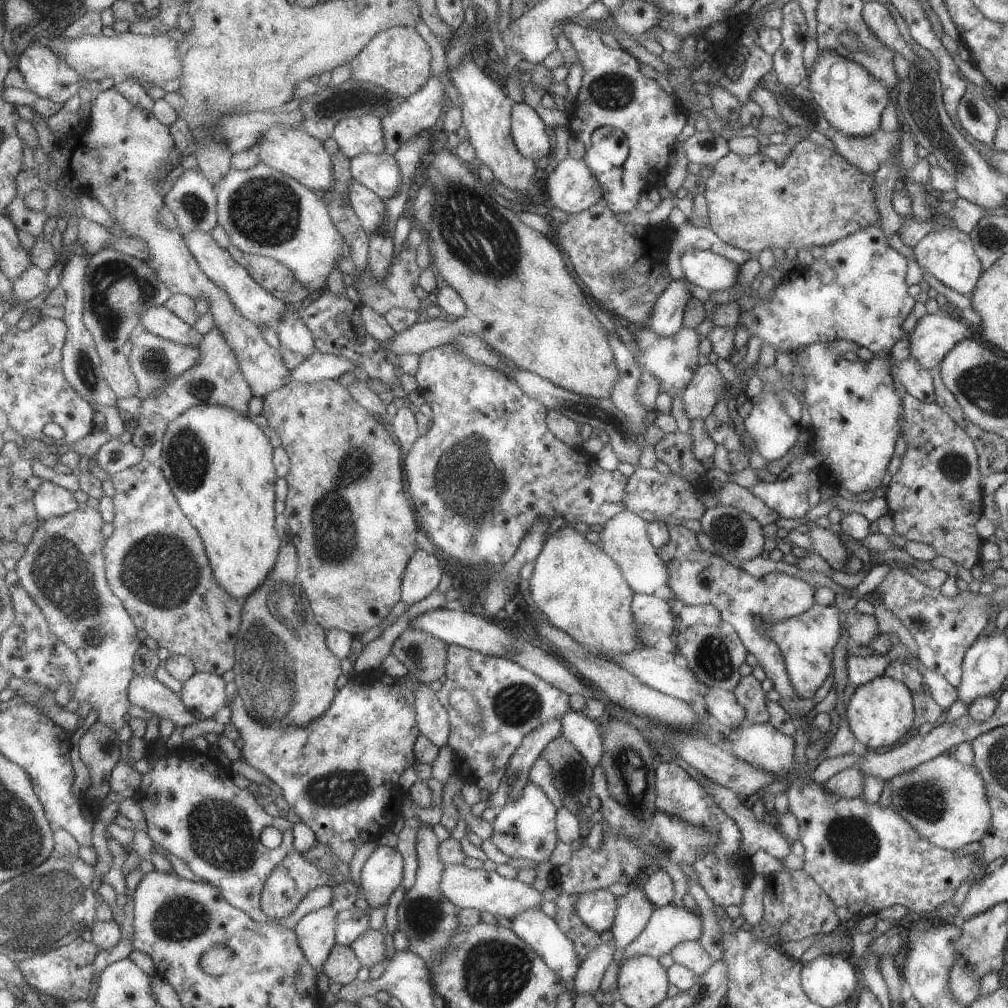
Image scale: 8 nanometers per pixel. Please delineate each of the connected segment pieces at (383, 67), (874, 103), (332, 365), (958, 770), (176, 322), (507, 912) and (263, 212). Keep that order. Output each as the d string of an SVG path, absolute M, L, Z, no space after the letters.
M393 27L380 32L372 42L352 60L353 78L356 81L369 81L385 90L409 98L420 91L434 74L433 53L424 36L413 27Z
M825 49L817 53L807 75L807 89L823 116L843 135L867 136L879 129L880 114L889 102L888 88L857 61Z
M317 349L311 357L303 361L295 370L292 377L295 381L316 383L325 379L336 379L345 372L353 372L357 368L350 358L324 353Z
M945 752L937 755L931 760L914 766L911 770L895 775L890 778L889 782L892 797L891 806L928 843L954 851L965 844L980 842L982 836L990 828L991 811L986 799L983 779L978 775L977 769L973 765L957 761L952 753Z
M165 305L147 307L140 322L152 333L184 345L199 346L204 337Z
M465 863L445 867L440 889L445 896L460 910L474 908L479 912L490 912L494 916L512 918L525 909L540 909L545 899L539 890L518 878L507 879L495 871L472 869Z
M263 162L246 171L232 167L215 186L218 224L227 232L231 244L251 255L281 261L293 269L311 294L319 296L326 290L347 242L321 194Z

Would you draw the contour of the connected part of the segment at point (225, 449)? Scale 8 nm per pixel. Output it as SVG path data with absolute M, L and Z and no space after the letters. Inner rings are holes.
M205 403L191 407L178 419L169 421L165 431L159 467L172 486L181 508L203 536L219 584L241 601L245 601L271 575L283 546L275 526L275 482L278 477L273 464L273 450L275 446L263 432L263 427L257 426L250 415L228 406Z

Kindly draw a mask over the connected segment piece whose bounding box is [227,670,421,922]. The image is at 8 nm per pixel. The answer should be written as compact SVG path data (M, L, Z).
M381 670L369 673L355 673L347 684L338 689L331 708L319 719L312 720L304 727L281 728L269 726L257 720L249 712L245 699L237 692L227 705L232 708L232 722L241 731L245 742L241 753L244 760L252 767L274 781L283 792L283 797L300 817L300 820L315 834L321 843L329 844L338 857L338 867L334 875L329 876L306 862L295 848L273 868L260 898L260 905L273 921L289 918L301 904L301 901L319 887L335 888L347 881L351 874L349 866L355 852L367 844L377 842L386 830L391 830L401 817L401 806L409 791L400 786L401 776L407 768L417 763L416 742L419 738L420 724L415 704L409 704L403 692L402 684L395 677L386 675Z

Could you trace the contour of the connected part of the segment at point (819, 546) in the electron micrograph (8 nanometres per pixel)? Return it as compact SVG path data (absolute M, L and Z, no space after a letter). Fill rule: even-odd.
M807 521L805 524L808 526L806 534L811 542L812 550L819 554L833 570L841 570L849 554L839 541L838 534L833 534L824 522Z

